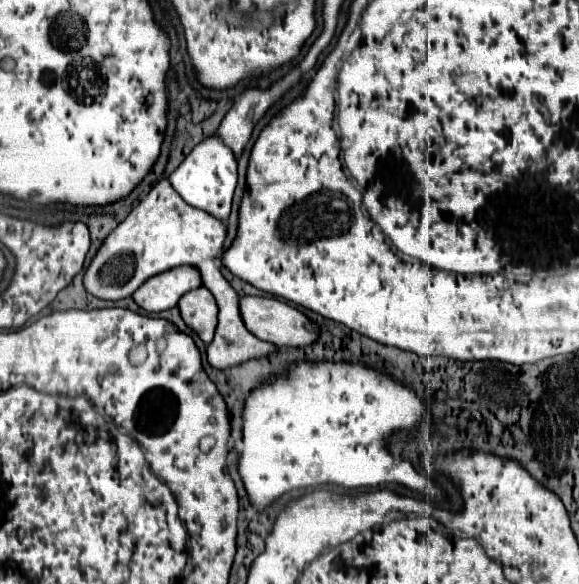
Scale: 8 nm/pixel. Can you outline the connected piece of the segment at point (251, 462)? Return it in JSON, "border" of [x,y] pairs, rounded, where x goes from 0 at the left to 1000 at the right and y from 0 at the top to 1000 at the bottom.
{"border":[[[520,620],[506,627],[492,647],[451,658],[440,668],[434,668],[423,682],[420,771],[413,784],[413,812],[427,836],[430,856],[444,866],[444,873],[454,873],[485,846],[509,836],[582,829],[596,839],[613,839],[682,825],[703,832],[706,839],[731,842],[741,856],[751,860],[762,839],[751,832],[748,815],[724,812],[703,788],[679,788],[667,767],[672,745],[684,740],[713,743],[715,735],[734,716],[734,702],[737,695],[710,664],[682,654],[675,644],[665,644],[644,630],[603,620]]]}

